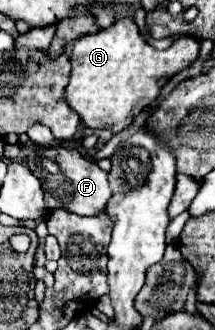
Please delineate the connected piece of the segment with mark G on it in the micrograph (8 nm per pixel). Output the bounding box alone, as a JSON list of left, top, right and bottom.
[65,19,199,133]

